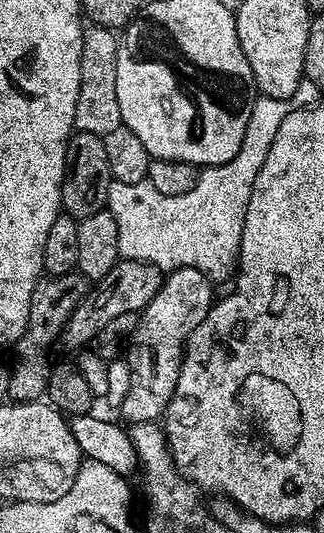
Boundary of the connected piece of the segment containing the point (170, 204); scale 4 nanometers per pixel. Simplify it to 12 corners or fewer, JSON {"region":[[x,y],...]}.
{"region":[[252,104],[240,152],[164,196],[111,181],[118,257],[225,283],[282,116]]}

